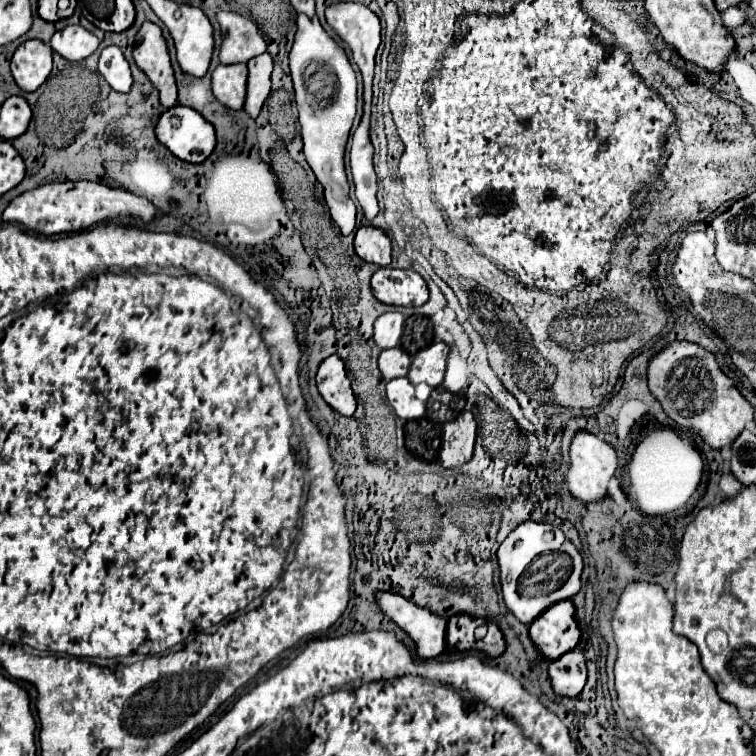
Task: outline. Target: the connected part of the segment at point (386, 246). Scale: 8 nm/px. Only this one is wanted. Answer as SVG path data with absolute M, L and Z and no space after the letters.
M363 226L355 234L355 252L377 266L391 264L391 240L389 236L375 226Z

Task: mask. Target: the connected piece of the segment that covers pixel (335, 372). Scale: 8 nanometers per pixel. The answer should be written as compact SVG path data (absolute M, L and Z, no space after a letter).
M337 354L329 356L323 360L317 372L317 388L325 402L335 408L343 416L353 416L355 414L355 394L351 390L351 382L345 374L345 366Z

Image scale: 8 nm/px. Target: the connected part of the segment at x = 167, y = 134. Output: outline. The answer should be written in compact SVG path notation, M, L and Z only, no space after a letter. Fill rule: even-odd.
M175 106L159 118L157 138L177 158L193 164L201 164L203 160L207 160L215 148L213 126L199 112L187 106ZM173 116L179 118L177 126L171 124Z

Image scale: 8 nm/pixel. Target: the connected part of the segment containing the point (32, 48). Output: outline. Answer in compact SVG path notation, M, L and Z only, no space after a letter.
M27 40L17 48L11 60L11 72L17 86L35 92L51 74L51 46L41 40Z

